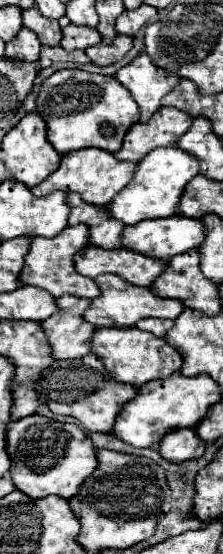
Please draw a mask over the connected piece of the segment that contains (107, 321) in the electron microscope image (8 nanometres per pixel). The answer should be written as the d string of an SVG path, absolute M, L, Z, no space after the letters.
M101 274L95 278L101 296L91 300L91 306L85 310L83 318L91 322L95 328L99 326L135 326L137 320L143 318L177 318L183 310L183 304L169 298L157 298L149 288L131 286L129 282L117 278L115 274Z

